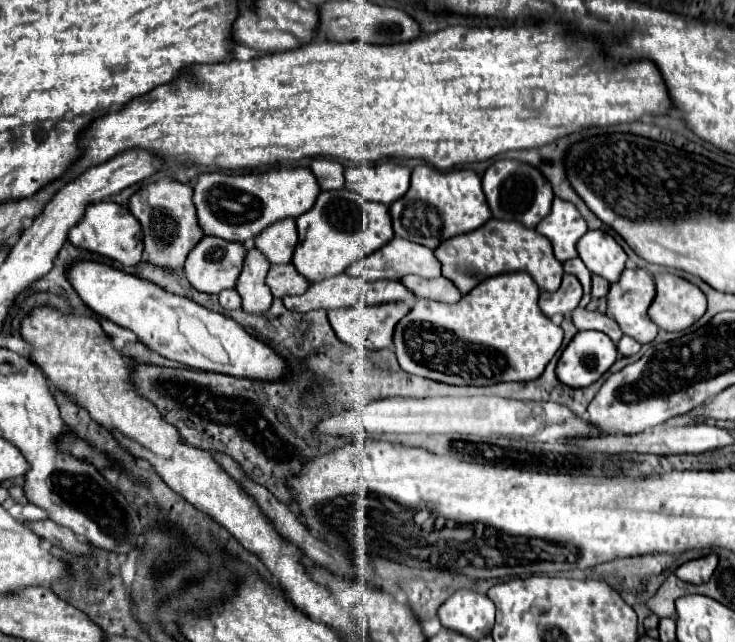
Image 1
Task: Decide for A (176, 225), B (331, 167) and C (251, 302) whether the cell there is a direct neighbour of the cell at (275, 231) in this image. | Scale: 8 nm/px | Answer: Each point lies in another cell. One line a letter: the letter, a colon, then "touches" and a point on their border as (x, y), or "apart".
A: apart
B: apart
C: touches (261, 253)

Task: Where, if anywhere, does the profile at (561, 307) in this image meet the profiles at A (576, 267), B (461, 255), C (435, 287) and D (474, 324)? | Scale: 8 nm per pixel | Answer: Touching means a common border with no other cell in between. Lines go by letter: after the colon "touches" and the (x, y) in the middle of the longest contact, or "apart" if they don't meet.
A: touches (574, 276)
B: touches (556, 289)
C: apart
D: touches (539, 306)

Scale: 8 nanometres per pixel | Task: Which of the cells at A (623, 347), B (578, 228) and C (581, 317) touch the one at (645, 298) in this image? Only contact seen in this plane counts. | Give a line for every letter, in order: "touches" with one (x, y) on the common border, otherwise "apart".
A: touches (633, 338)
B: apart
C: touches (616, 322)

